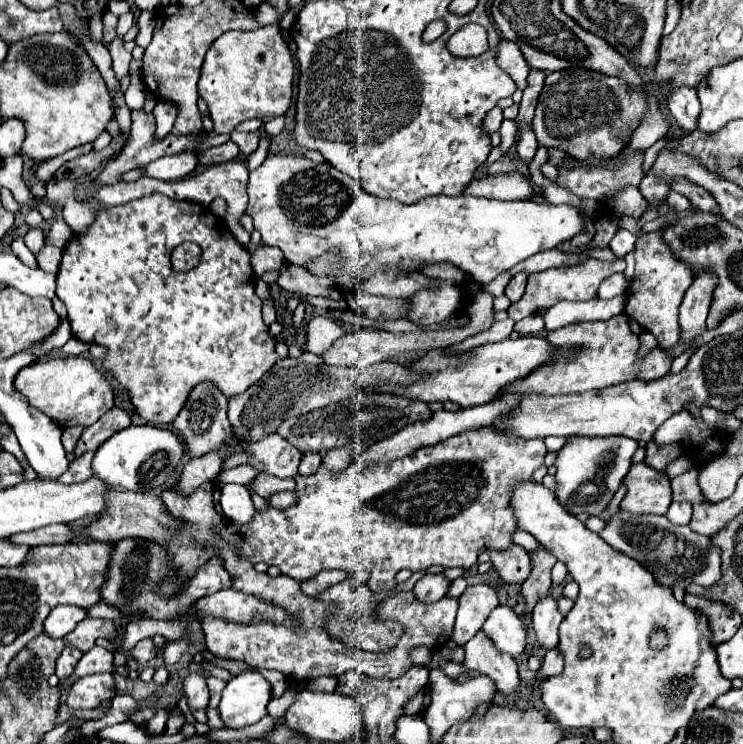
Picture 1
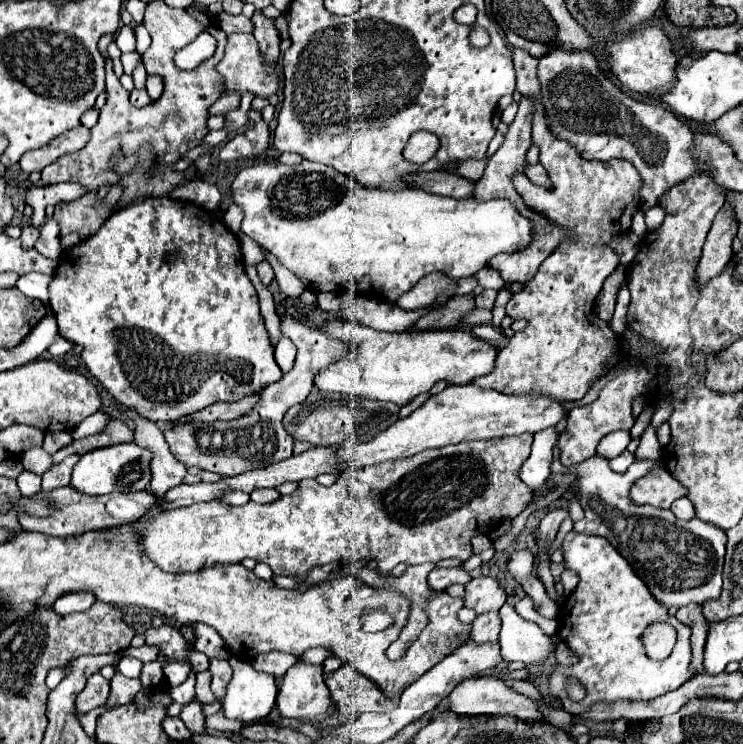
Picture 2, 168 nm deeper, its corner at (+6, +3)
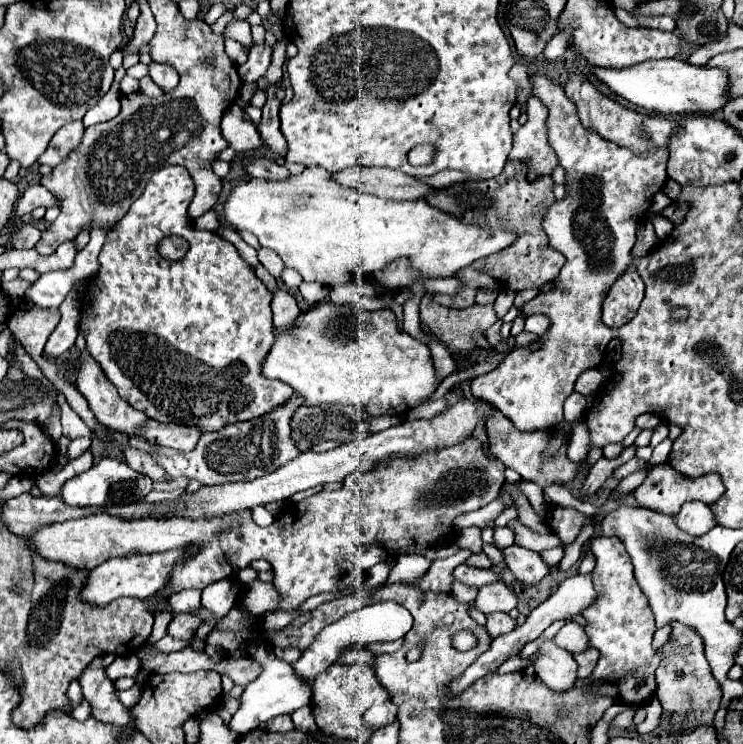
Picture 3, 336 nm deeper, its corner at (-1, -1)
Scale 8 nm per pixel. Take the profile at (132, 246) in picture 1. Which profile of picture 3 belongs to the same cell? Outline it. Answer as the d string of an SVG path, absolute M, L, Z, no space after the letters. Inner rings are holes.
M165 166L161 170L157 170L153 174L153 178L149 180L149 184L145 186L143 194L139 200L133 202L133 206L129 208L127 216L117 224L115 230L111 230L105 238L105 244L101 248L99 254L99 262L101 268L97 272L97 276L91 278L89 282L89 290L87 290L87 298L91 302L91 312L95 316L91 318L83 318L83 330L87 332L87 350L93 354L93 358L101 364L105 376L115 384L115 388L119 390L119 394L139 412L147 414L149 418L157 420L157 422L165 422L165 424L181 424L181 426L195 426L199 428L203 434L207 432L217 432L221 428L225 428L227 424L235 424L235 422L245 422L245 420L253 420L259 418L267 412L273 412L275 408L283 406L289 402L289 398L293 396L293 388L289 388L283 382L275 382L275 380L265 380L259 374L261 368L261 360L265 358L265 352L269 352L269 348L273 346L273 314L271 314L271 292L265 288L265 284L255 276L253 268L239 256L237 248L231 242L221 240L215 232L207 232L207 230L195 230L191 226L191 222L187 220L187 206L191 202L193 196L193 180L187 172L185 166ZM165 236L181 236L189 242L189 252L185 254L183 260L177 262L169 262L165 258L159 256L157 252L157 244L161 238Z

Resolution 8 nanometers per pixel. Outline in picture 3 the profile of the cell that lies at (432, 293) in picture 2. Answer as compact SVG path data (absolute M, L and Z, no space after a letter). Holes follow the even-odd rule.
M431 296L421 298L421 322L427 324L433 336L443 342L449 350L471 352L477 348L475 334L485 334L499 318L493 304L473 304L471 310L449 310L431 300Z

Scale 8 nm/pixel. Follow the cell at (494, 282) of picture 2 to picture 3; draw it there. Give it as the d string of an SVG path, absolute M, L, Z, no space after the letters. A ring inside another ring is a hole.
M500 292L498 294L498 297L494 303L494 308L499 319L502 319L508 310L513 306L514 298L514 292Z

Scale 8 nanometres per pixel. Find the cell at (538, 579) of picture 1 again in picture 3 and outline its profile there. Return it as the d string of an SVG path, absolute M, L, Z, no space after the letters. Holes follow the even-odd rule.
M629 446L629 448L625 448L617 458L599 458L593 466L591 466L591 470L589 470L589 476L587 476L587 480L585 480L585 484L583 484L583 490L581 490L581 496L591 496L593 492L597 492L597 488L621 466L621 464L625 464L627 460L631 460L635 456L635 446Z

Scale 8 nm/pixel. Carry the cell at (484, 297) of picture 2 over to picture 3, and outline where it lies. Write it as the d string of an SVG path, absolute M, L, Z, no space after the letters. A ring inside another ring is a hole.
M499 319L493 326L491 326L485 336L491 348L494 348L498 343L500 343L503 339L500 335L500 328L502 326L503 321Z

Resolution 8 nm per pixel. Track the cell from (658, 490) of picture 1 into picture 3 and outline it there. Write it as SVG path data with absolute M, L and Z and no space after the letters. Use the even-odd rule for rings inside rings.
M657 464L649 470L645 482L633 492L633 496L637 498L637 502L641 506L647 506L647 508L653 508L653 510L659 510L663 514L677 514L681 510L681 506L685 502L691 502L691 500L699 500L699 502L705 502L705 504L715 504L721 494L725 492L725 486L721 482L721 476L719 474L705 474L705 476L699 476L699 478L689 478L677 470L673 470L669 464Z

